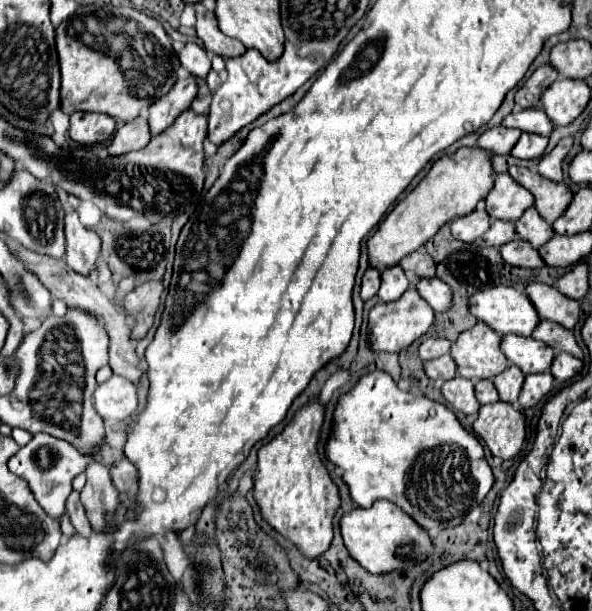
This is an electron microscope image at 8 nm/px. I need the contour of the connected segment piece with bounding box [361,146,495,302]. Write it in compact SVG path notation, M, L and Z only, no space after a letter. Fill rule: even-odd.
M471 146L471 148L459 148L453 154L441 156L429 170L429 174L417 184L417 188L401 200L387 218L379 224L377 232L367 240L367 256L369 266L363 278L361 278L361 300L367 302L371 296L379 290L379 270L377 268L389 268L393 264L399 264L401 258L407 254L419 250L445 222L451 222L459 216L467 216L475 210L477 202L489 194L489 188L493 188L493 162L491 152L485 152L483 148Z

